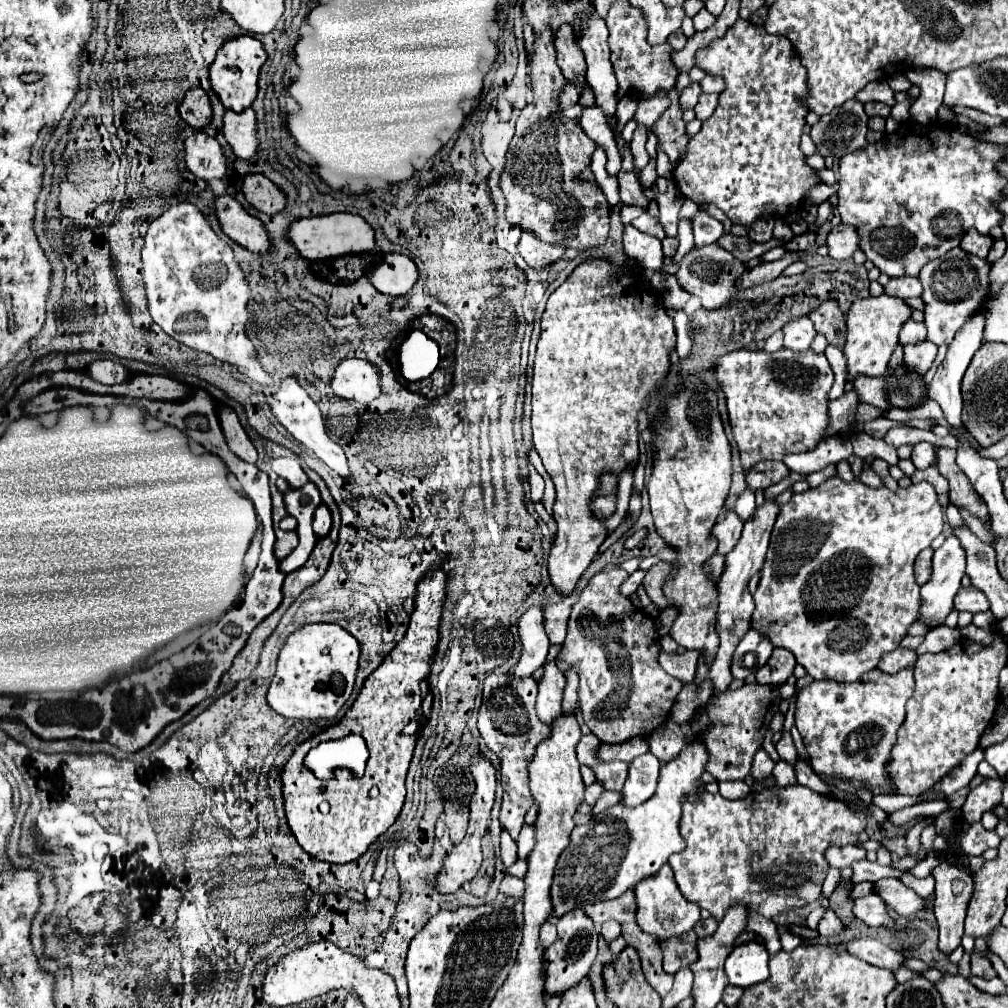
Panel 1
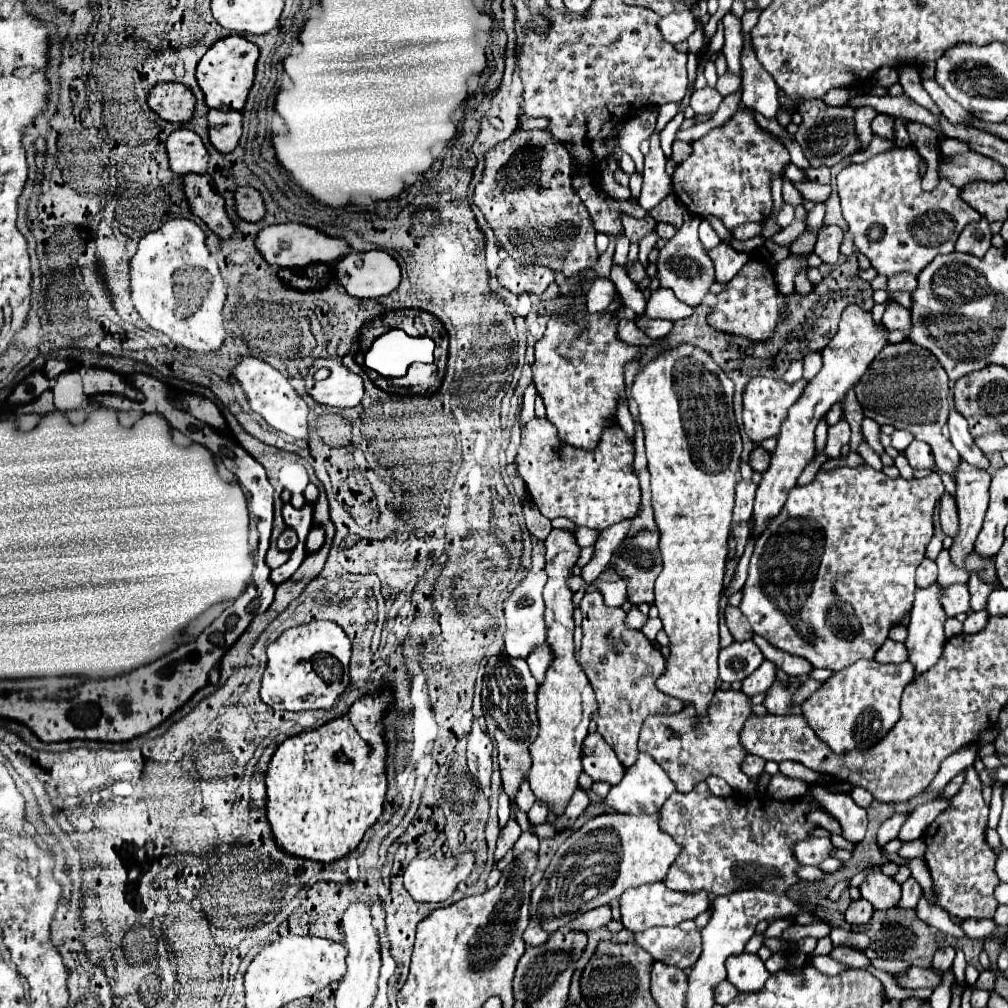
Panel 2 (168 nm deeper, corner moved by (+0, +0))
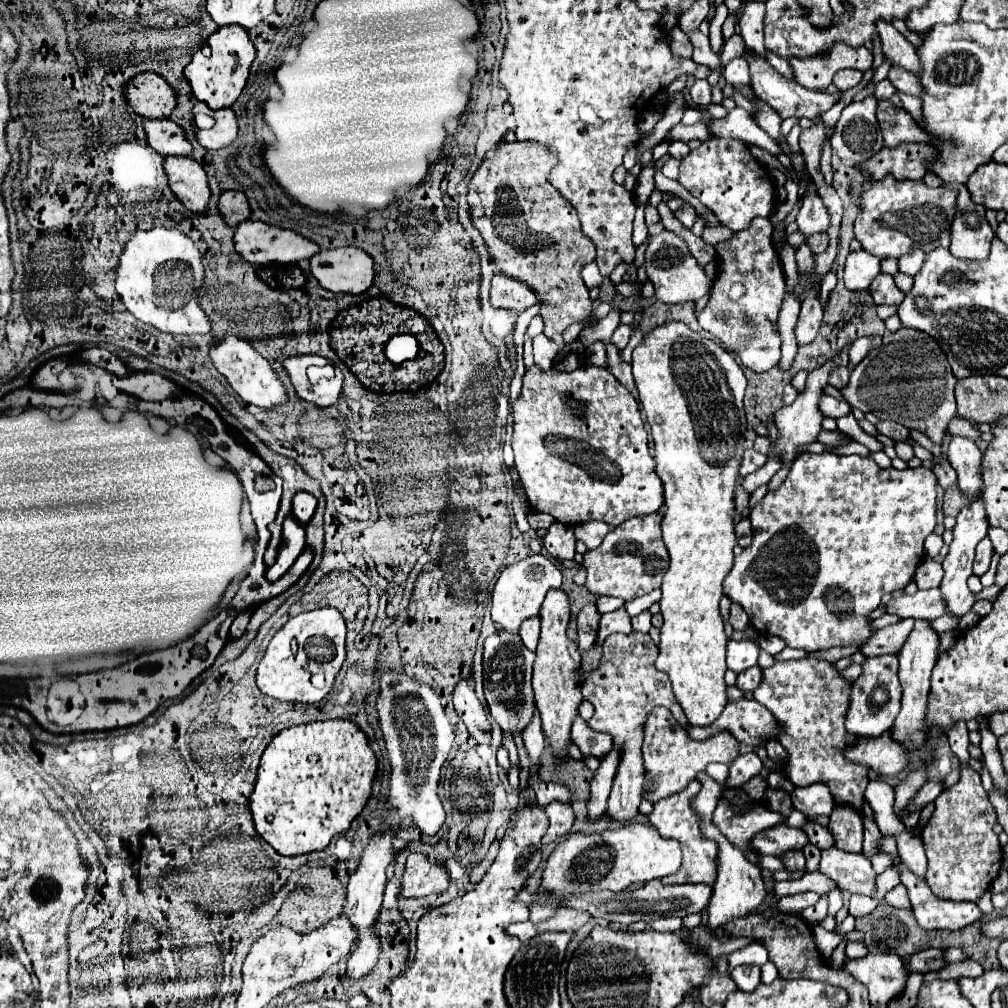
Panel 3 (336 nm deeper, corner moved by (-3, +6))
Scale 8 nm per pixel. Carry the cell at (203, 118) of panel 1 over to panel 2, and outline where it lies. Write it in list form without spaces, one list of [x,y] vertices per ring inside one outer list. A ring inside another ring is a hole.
[[[158,83],[148,91],[148,107],[168,123],[186,123],[194,113],[194,95],[180,83]]]

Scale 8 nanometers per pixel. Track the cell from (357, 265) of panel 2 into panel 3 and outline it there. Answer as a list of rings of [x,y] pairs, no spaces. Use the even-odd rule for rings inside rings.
[[[359,247],[327,249],[311,257],[311,275],[333,293],[361,295],[375,283],[375,261]]]

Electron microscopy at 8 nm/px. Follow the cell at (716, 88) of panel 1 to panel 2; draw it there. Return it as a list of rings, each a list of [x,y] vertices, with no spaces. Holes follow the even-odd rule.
[[[726,71],[726,73],[718,79],[718,83],[716,83],[716,91],[718,91],[722,97],[740,91],[740,87],[742,87],[742,79],[740,79],[740,75],[730,73],[730,71]]]

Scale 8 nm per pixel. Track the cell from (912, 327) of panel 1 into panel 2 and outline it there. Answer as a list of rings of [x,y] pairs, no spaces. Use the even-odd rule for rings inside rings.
[[[890,301],[886,311],[884,311],[884,317],[882,317],[882,323],[888,331],[900,331],[904,335],[910,333],[912,329],[912,321],[910,321],[910,311],[902,305],[898,305],[896,301]]]

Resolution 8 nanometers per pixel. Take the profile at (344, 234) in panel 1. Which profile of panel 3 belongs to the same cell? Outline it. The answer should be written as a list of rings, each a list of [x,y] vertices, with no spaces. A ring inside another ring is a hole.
[[[247,219],[241,225],[237,225],[235,229],[235,249],[243,255],[243,259],[247,259],[249,263],[257,263],[257,265],[269,265],[269,263],[297,263],[297,261],[305,261],[311,259],[313,255],[317,255],[321,251],[321,247],[313,241],[309,241],[307,237],[291,231],[291,229],[279,229],[273,225],[267,225],[263,221],[253,221]]]

